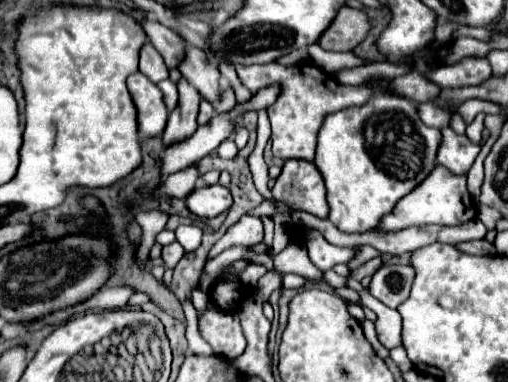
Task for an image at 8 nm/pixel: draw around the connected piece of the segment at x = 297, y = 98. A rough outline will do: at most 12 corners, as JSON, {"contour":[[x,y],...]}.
{"contour":[[310,64],[236,66],[268,110],[272,154],[314,160],[328,114],[364,106],[374,88],[344,86]]}

